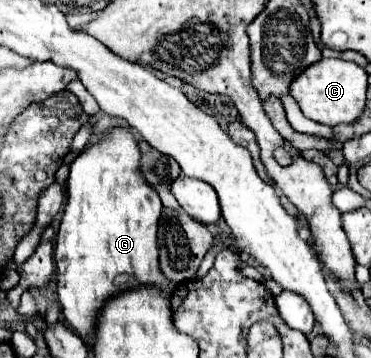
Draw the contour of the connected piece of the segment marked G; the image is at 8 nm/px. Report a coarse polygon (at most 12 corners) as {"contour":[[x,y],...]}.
{"contour":[[134,131],[70,163],[54,247],[66,323],[84,341],[110,295],[174,285],[162,203]]}

